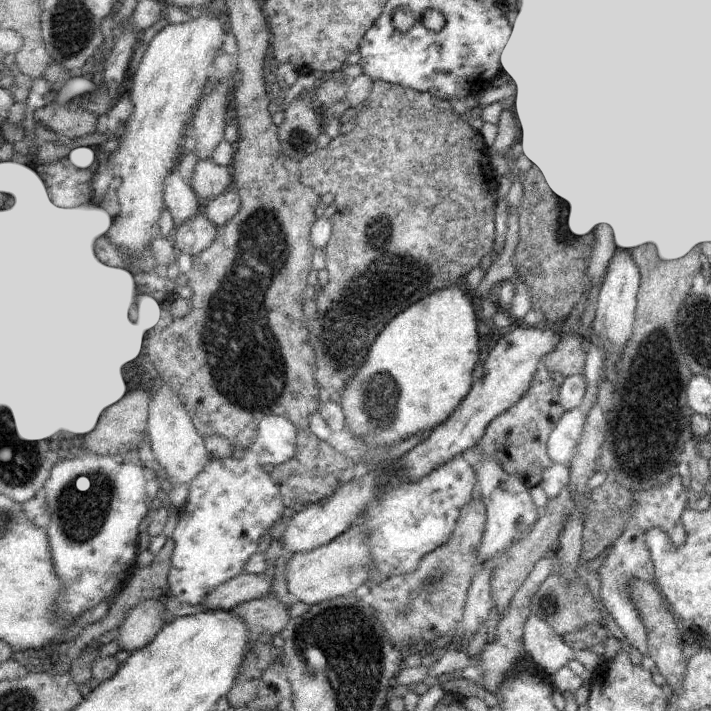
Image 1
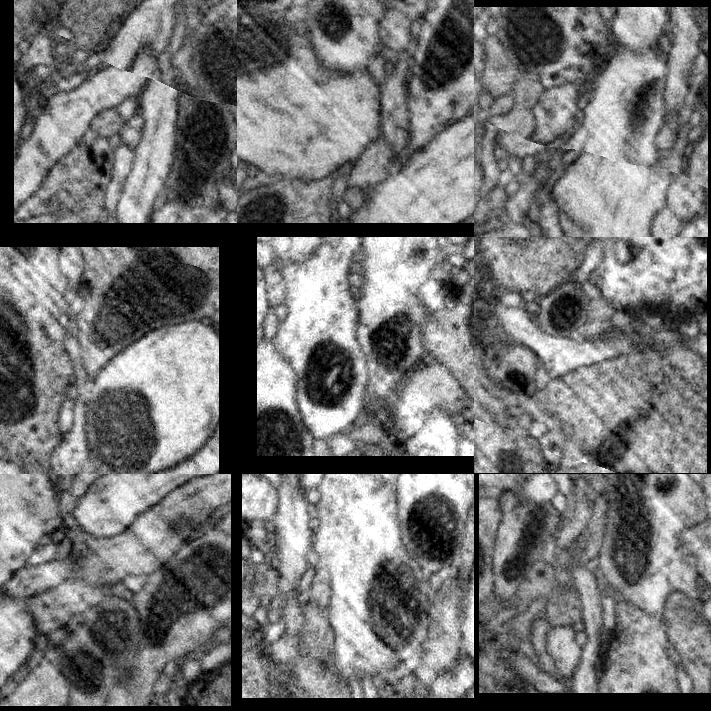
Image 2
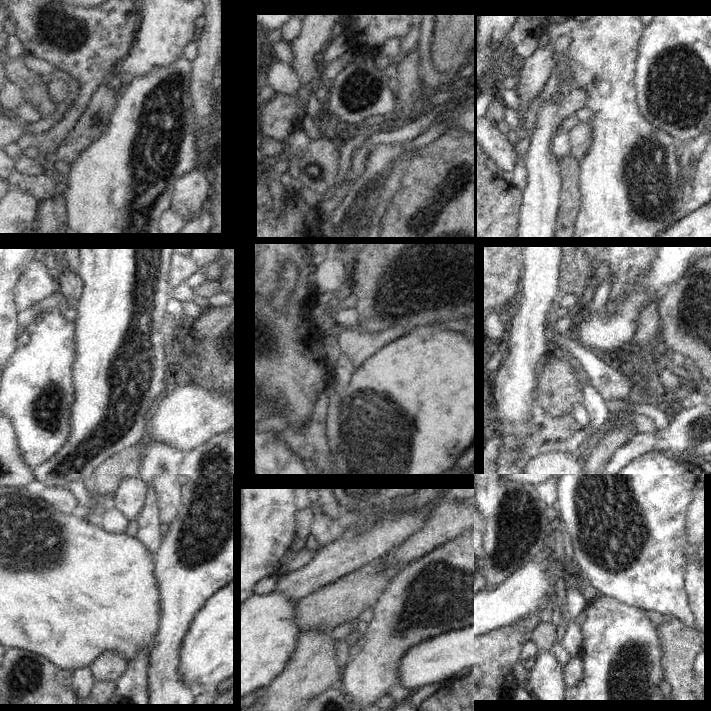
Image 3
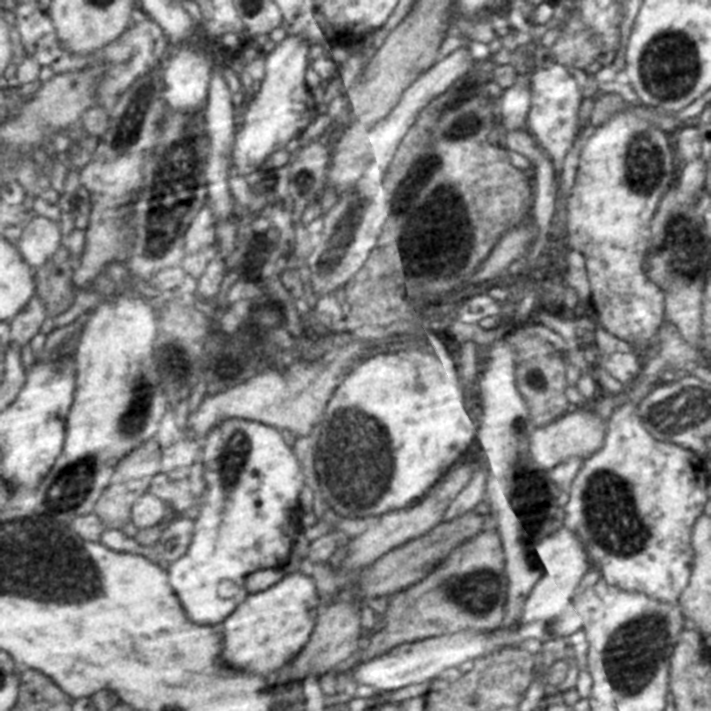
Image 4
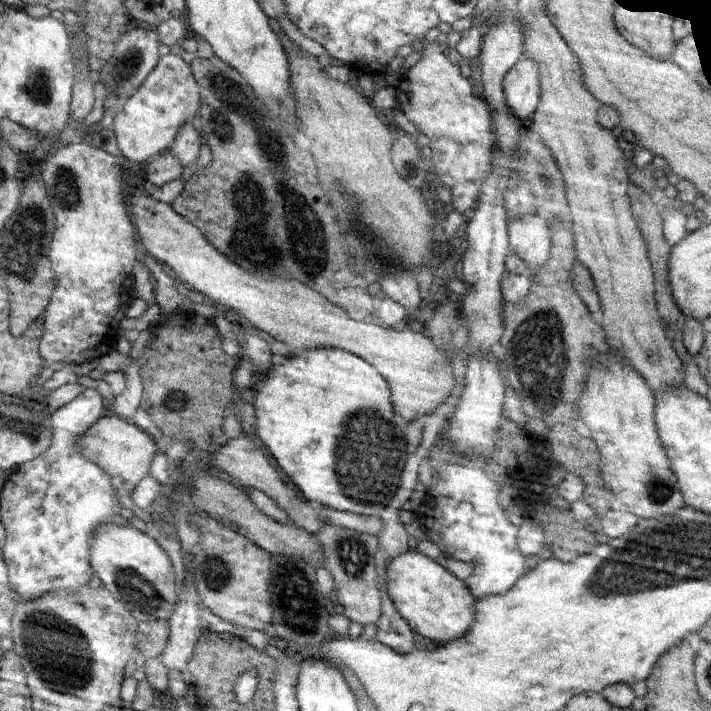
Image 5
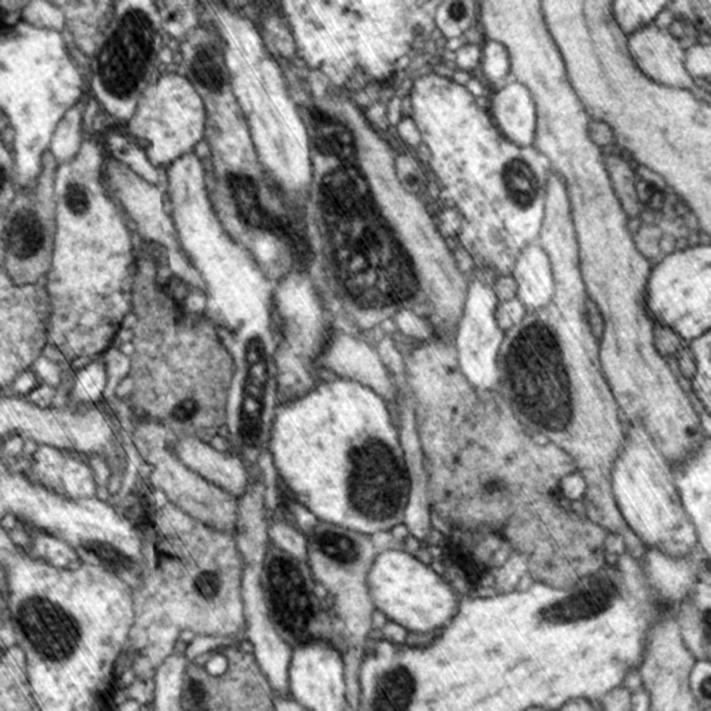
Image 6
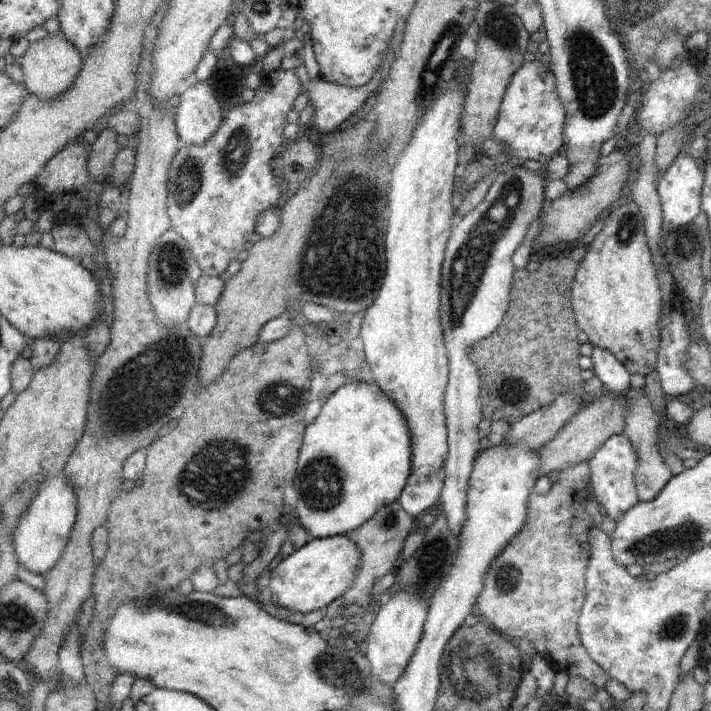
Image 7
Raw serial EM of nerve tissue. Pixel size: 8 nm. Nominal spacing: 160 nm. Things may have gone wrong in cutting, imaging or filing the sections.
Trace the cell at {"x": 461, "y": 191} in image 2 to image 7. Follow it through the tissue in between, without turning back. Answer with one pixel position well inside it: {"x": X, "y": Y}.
{"x": 308, "y": 581}

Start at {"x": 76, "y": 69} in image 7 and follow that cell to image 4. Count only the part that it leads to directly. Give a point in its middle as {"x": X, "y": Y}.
{"x": 91, "y": 15}

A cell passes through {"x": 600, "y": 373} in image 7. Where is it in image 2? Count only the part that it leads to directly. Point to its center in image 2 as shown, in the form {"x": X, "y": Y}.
{"x": 652, "y": 488}

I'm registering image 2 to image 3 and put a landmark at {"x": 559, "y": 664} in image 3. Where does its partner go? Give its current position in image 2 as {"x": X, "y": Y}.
{"x": 580, "y": 660}

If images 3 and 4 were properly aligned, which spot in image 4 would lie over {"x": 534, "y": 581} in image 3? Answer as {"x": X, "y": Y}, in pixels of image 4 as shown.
{"x": 547, "y": 606}

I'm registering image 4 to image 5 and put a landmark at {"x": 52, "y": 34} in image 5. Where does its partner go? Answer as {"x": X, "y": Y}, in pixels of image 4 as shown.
{"x": 652, "y": 20}

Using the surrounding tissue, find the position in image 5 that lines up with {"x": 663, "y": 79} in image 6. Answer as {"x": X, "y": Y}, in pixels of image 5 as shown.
{"x": 663, "y": 68}

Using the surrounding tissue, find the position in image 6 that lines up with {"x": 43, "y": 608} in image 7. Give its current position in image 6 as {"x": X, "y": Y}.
{"x": 667, "y": 619}

